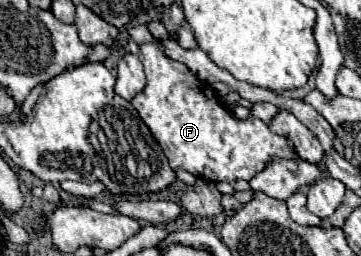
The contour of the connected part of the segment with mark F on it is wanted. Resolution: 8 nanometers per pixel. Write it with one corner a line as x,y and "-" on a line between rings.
160,42
140,44
138,58
144,64
148,84
132,98
132,106
150,128
172,168
182,168
210,182
234,184
236,180
252,180
256,172
262,172
274,160
298,160
288,136
272,132
266,122
252,114
246,120
236,118
186,64
168,58

